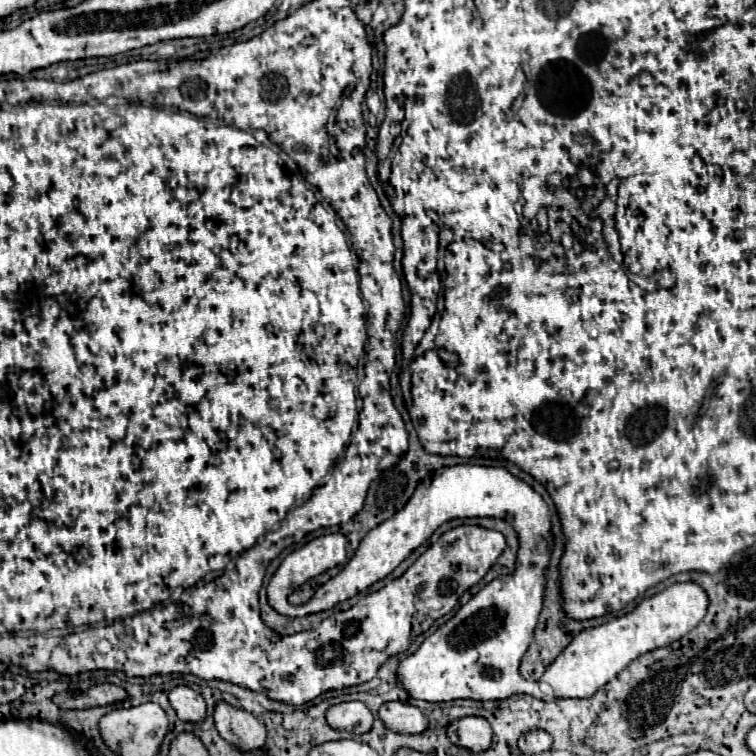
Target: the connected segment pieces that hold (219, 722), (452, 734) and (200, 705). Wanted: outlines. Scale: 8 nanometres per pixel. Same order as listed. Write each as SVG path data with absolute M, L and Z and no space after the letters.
M218 702L214 712L218 734L240 752L258 750L266 742L264 724L246 710L234 708L226 702Z
M468 716L448 726L448 738L452 744L460 748L472 752L484 752L492 744L492 728L484 718Z
M176 686L170 694L170 704L176 710L178 718L184 722L202 722L206 718L206 702L202 694L194 692L188 686Z

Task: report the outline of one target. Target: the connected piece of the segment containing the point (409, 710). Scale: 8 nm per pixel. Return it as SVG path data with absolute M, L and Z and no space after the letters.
M386 702L378 712L384 726L398 734L420 734L428 728L428 718L424 712L412 704Z

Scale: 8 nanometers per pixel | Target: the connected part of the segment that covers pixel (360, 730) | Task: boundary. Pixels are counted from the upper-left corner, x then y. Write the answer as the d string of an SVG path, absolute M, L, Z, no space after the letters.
M342 702L328 710L326 720L336 730L346 730L352 734L364 734L372 728L374 718L364 702Z

